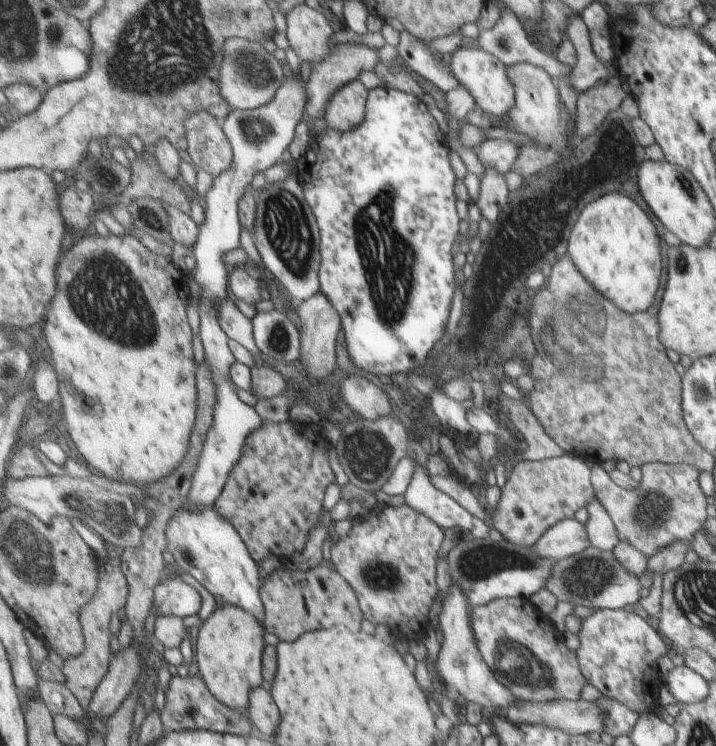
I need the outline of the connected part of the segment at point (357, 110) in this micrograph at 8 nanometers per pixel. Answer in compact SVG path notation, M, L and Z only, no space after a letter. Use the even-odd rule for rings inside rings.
M359 80L342 84L330 94L324 106L322 117L326 126L339 132L350 131L364 117L369 89Z

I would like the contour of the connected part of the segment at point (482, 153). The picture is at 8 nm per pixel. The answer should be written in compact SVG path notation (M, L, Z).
M491 139L481 143L477 152L477 160L484 169L491 169L500 175L511 168L511 164L518 155L519 146L504 139Z

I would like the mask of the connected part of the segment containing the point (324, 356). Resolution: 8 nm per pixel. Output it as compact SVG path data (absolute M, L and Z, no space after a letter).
M320 292L310 296L303 302L296 303L295 306L297 318L298 318L298 335L300 345L298 348L298 360L301 364L303 372L309 378L314 378L321 382L325 380L333 368L335 368L335 338L337 338L337 332L340 330L340 320L323 295Z

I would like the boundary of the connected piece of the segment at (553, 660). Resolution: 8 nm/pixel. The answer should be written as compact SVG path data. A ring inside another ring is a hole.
M519 597L494 598L487 604L471 610L470 629L477 650L491 672L495 672L497 664L497 642L503 642L503 638L519 642L529 652L533 652L533 656L541 664L545 664L545 688L511 688L517 699L532 703L551 702L557 699L578 700L580 690L587 682L579 673L577 653L563 644L562 634L537 606Z

